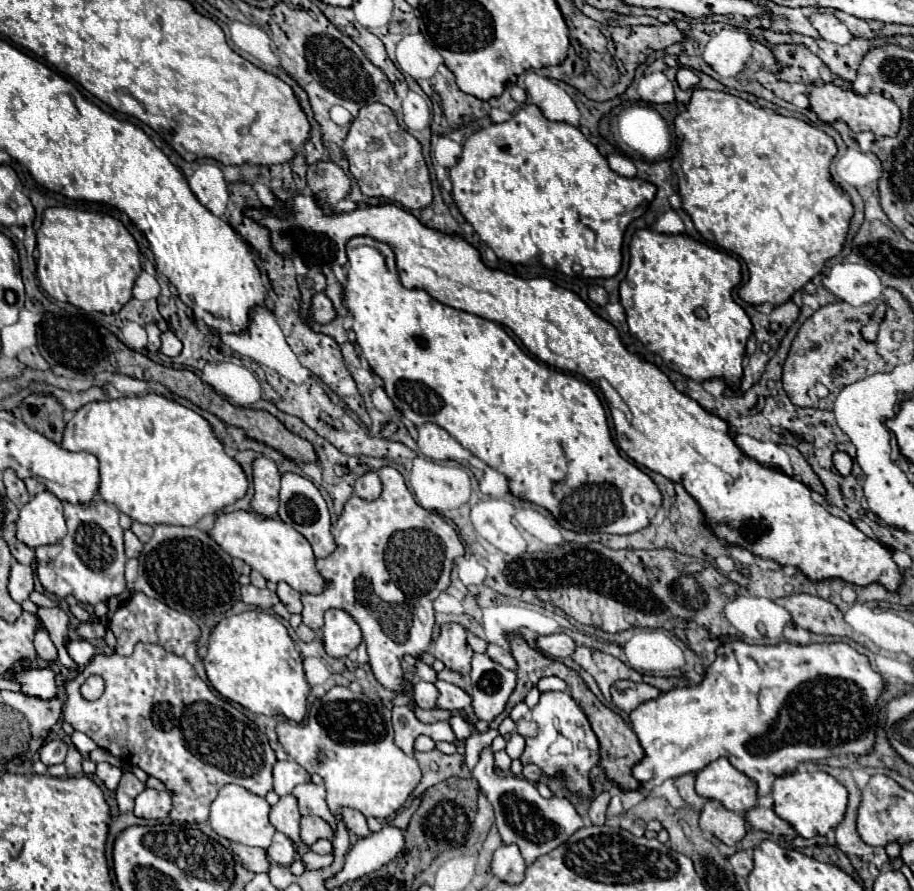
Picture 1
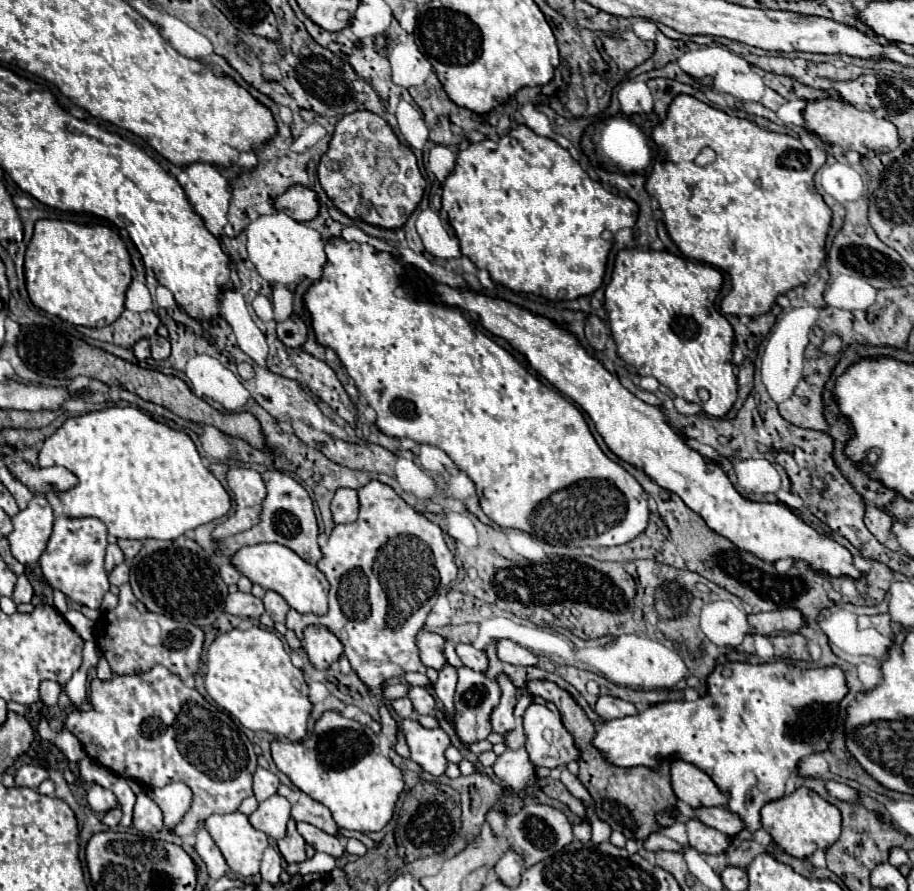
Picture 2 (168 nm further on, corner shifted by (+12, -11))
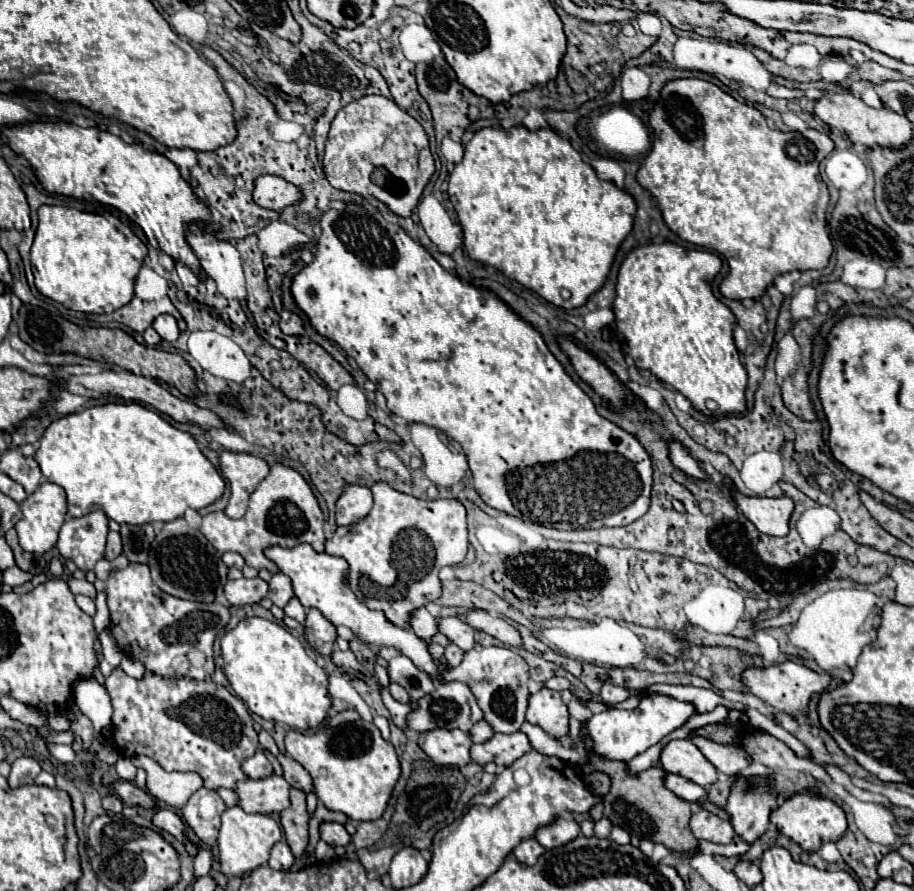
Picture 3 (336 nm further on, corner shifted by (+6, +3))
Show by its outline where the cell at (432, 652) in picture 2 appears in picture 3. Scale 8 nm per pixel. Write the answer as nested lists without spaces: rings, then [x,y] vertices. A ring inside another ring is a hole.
[[[425,607],[415,609],[415,613],[411,613],[409,623],[411,623],[411,629],[425,641],[429,641],[437,633],[437,619]]]

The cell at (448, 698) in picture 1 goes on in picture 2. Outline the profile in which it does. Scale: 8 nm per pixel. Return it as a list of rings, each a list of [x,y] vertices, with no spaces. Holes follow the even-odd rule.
[[[411,687],[407,697],[413,701],[413,707],[419,715],[433,715],[435,713],[435,697],[425,687]]]

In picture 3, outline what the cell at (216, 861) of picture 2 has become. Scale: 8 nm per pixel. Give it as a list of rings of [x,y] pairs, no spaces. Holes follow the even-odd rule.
[[[201,787],[199,791],[195,791],[189,797],[189,801],[183,805],[181,813],[183,813],[183,819],[187,821],[187,825],[195,831],[195,835],[203,843],[215,845],[223,809],[225,809],[223,799],[215,791]]]

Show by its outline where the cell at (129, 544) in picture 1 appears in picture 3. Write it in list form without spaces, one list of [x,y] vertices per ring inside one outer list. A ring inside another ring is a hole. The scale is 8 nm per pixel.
[[[109,531],[107,549],[105,549],[105,559],[107,559],[107,561],[113,561],[119,553],[121,553],[121,537],[119,537],[119,533]]]

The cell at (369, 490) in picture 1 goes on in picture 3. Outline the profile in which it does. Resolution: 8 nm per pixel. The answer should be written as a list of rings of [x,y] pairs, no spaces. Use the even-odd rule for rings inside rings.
[[[349,485],[337,501],[337,525],[351,525],[371,511],[373,495],[367,487]]]

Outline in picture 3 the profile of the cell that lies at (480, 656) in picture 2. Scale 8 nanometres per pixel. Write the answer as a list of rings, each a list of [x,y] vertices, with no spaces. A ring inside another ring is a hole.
[[[439,617],[437,619],[439,631],[457,647],[461,647],[463,651],[469,651],[473,647],[477,647],[475,641],[475,629],[471,629],[463,619],[459,617]]]

